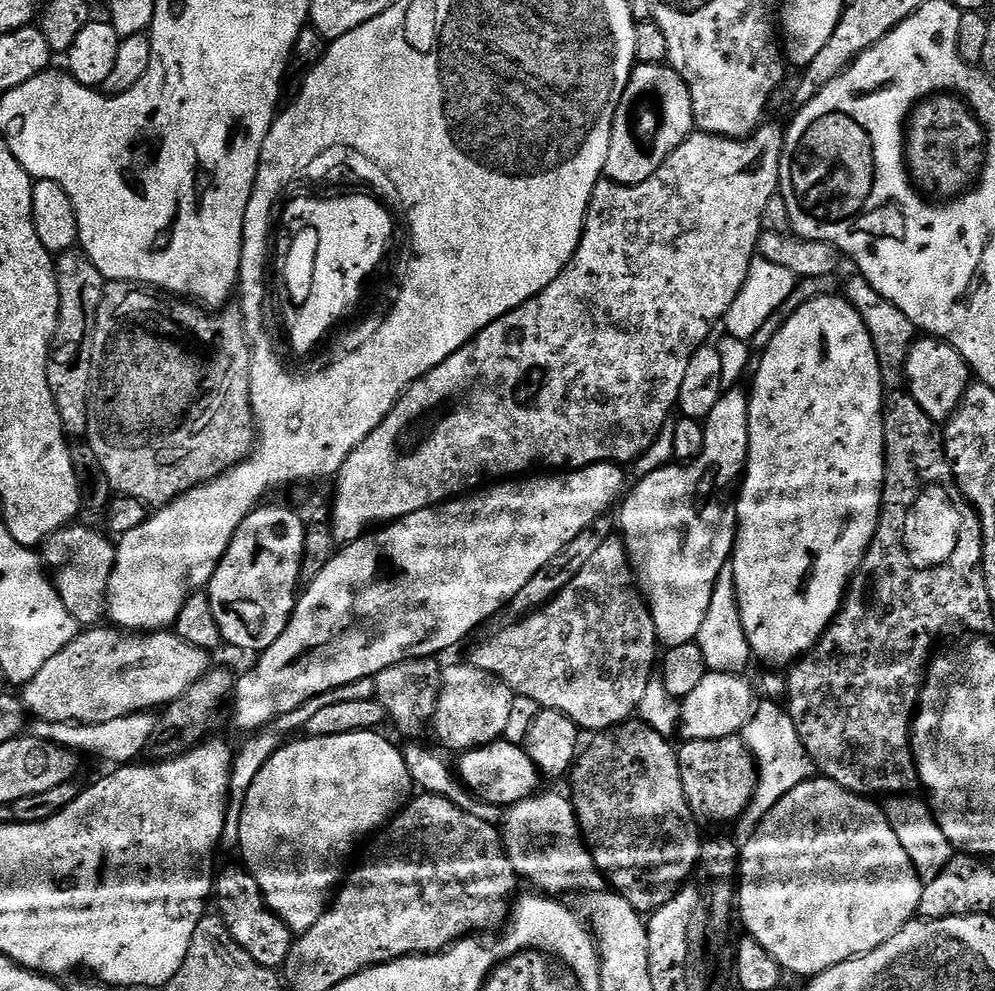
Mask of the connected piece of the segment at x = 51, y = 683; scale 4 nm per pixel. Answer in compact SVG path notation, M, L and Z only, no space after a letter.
M92 626L81 631L80 635L66 646L34 678L29 684L23 685L22 703L29 713L37 717L37 721L45 724L101 724L114 722L114 718L131 716L133 712L146 712L163 709L170 702L182 698L202 674L206 674L210 667L209 653L198 646L190 646L182 638L176 636L175 631L161 630L147 634L125 634L115 627Z

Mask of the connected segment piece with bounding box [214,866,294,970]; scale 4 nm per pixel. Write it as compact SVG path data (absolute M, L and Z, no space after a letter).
M247 867L224 868L214 876L214 904L217 904L218 915L230 930L234 942L258 962L258 966L266 966L273 970L283 969L286 958L292 949L294 933L286 927L283 920L268 909L258 882L252 877Z

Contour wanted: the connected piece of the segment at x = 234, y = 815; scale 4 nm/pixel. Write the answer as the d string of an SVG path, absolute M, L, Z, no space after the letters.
M375 679L359 680L353 684L347 684L341 688L336 688L332 692L327 692L321 696L314 697L310 702L306 702L302 706L298 706L298 710L294 710L290 714L282 714L273 720L266 728L261 728L255 734L249 735L248 740L232 757L232 787L228 793L228 809L226 810L226 822L224 823L223 847L239 849L240 846L240 823L242 822L242 806L246 802L246 794L250 790L250 786L254 782L254 778L258 778L258 770L262 770L262 766L266 766L266 762L275 752L282 747L282 741L291 737L292 731L303 729L306 722L310 722L310 718L317 710L324 709L325 706L334 706L334 702L354 702L358 698L373 699L376 695Z

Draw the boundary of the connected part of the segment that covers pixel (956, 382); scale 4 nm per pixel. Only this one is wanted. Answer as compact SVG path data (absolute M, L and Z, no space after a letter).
M920 338L908 351L903 383L908 395L914 398L914 402L918 402L918 406L922 406L922 410L926 410L932 420L947 422L960 407L960 399L970 383L970 369L962 354L958 354L958 350L950 347L946 341Z

